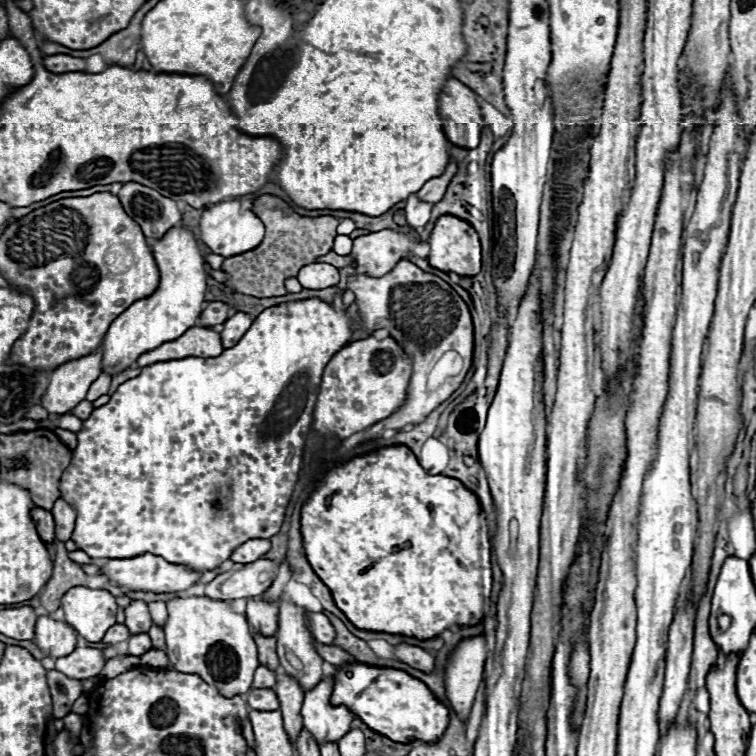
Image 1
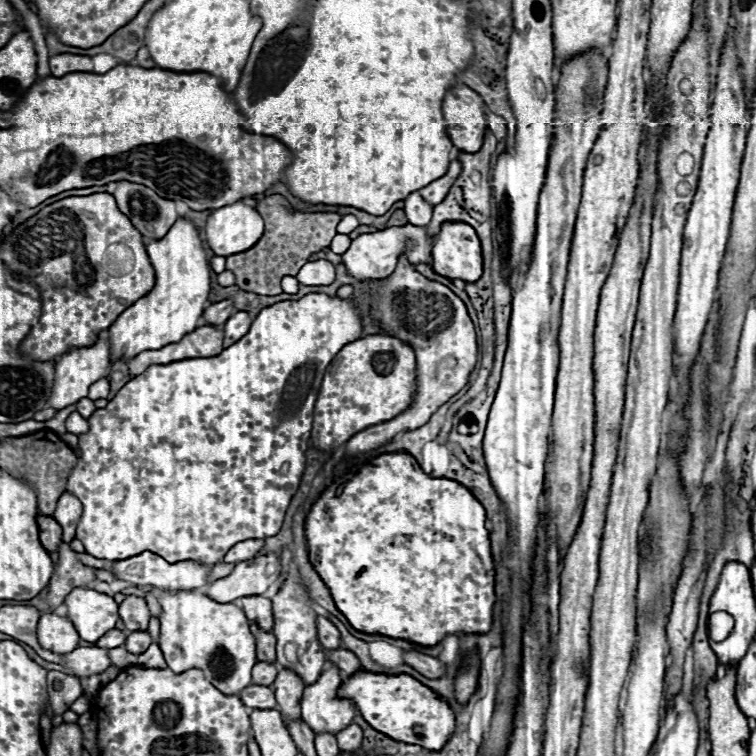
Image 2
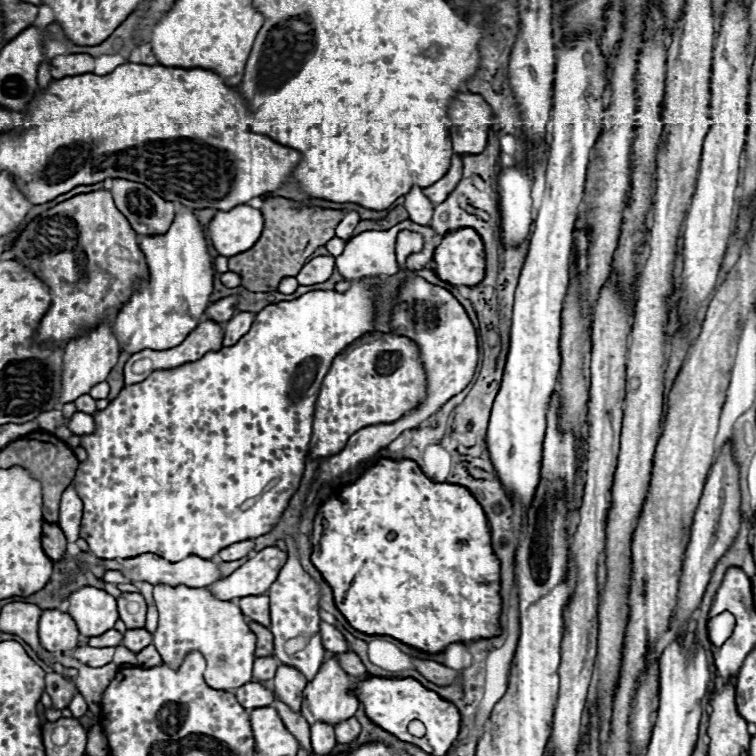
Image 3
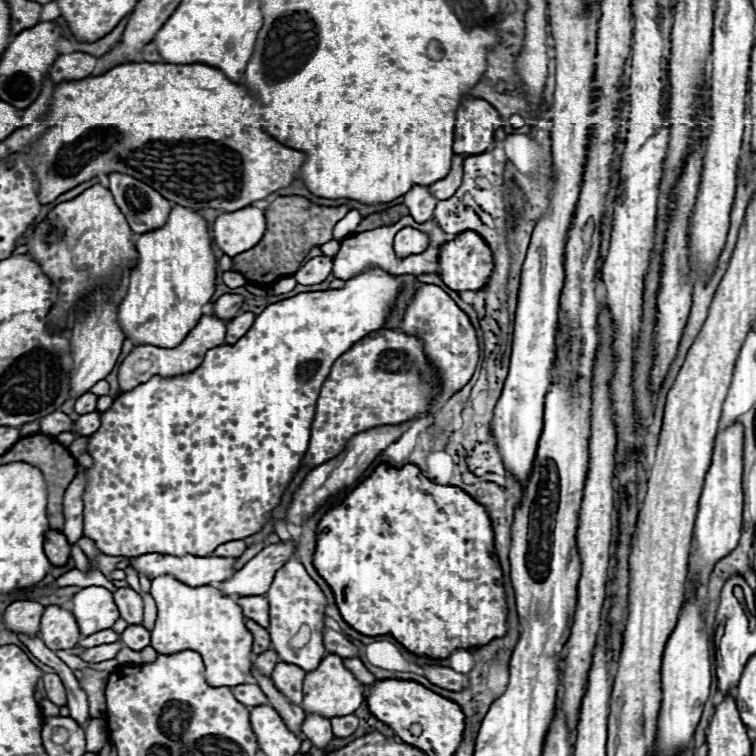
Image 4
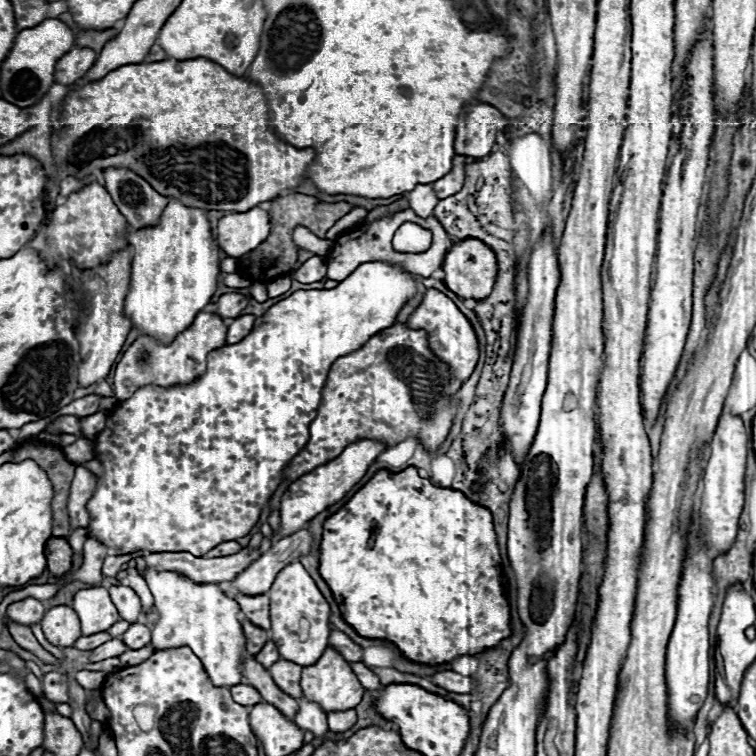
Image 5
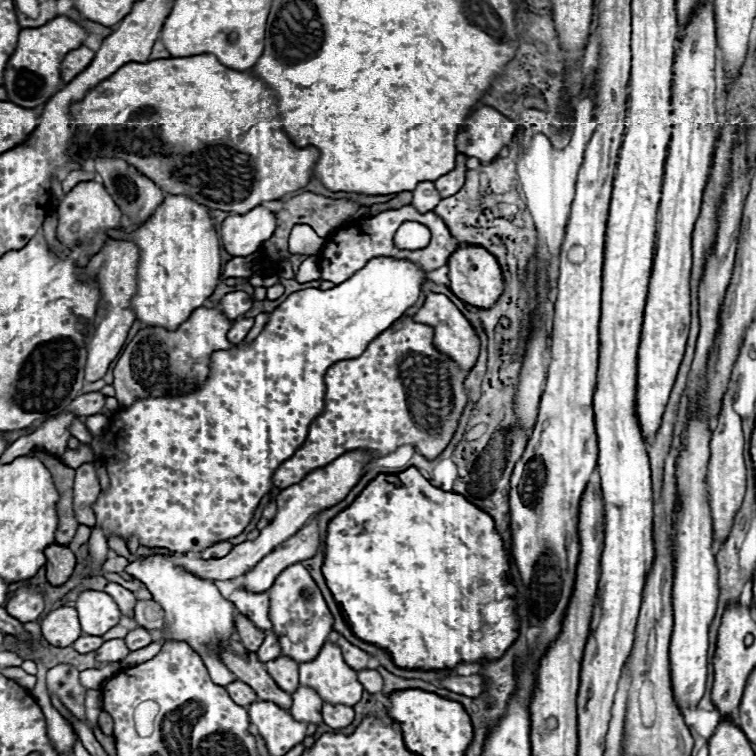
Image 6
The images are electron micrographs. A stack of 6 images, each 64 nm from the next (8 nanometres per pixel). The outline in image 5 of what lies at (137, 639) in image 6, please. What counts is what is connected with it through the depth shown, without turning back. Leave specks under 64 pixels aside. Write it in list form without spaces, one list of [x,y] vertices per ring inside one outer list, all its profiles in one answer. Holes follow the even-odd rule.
[[[130,624],[130,628],[122,634],[122,640],[128,648],[132,650],[138,650],[138,648],[144,648],[150,644],[150,628],[144,626],[144,624]]]

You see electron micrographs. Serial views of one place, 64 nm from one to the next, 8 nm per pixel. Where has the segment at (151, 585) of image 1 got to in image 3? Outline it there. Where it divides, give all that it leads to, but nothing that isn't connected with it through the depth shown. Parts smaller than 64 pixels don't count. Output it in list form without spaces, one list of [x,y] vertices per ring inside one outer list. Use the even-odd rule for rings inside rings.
[[[146,552],[134,558],[126,558],[120,564],[120,572],[130,582],[206,588],[220,578],[218,562],[202,560],[198,556],[184,558],[182,562],[166,562],[164,558]]]

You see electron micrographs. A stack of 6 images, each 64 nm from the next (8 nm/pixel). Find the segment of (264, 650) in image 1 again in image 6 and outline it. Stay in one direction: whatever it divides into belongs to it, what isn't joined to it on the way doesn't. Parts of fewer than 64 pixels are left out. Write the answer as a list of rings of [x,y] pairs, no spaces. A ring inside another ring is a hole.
[[[236,612],[236,630],[238,630],[240,642],[244,644],[244,648],[248,652],[256,652],[260,648],[260,644],[264,642],[264,638],[266,638],[264,630],[258,630],[246,616],[242,616],[238,612]]]

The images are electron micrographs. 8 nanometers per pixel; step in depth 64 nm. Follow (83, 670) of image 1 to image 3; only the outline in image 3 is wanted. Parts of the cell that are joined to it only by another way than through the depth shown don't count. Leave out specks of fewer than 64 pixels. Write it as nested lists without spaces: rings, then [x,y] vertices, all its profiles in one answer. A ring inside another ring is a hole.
[[[78,646],[72,654],[74,660],[86,664],[90,668],[102,668],[112,662],[114,648],[92,648],[92,646]]]

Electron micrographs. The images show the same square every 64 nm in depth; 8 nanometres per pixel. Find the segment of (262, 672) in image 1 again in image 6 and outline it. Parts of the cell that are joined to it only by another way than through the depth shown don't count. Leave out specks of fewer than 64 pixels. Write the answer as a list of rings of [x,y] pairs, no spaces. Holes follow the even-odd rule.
[[[268,634],[266,636],[266,640],[264,640],[264,644],[260,646],[260,650],[256,652],[258,654],[258,660],[260,662],[272,662],[272,660],[276,660],[278,656],[280,656],[280,646],[278,646],[278,638],[274,638],[274,634]]]

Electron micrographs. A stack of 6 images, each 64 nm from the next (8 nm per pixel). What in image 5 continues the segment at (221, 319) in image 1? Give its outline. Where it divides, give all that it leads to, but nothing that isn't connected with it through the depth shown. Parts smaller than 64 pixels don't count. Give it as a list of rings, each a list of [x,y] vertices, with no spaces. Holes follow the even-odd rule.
[[[222,294],[220,300],[216,302],[218,310],[216,314],[222,318],[238,318],[242,314],[242,310],[246,308],[248,300],[244,294]]]

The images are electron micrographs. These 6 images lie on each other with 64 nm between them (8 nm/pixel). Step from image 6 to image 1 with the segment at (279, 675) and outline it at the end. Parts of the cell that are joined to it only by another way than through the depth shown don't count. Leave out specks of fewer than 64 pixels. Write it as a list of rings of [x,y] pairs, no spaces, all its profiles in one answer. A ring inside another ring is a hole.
[[[280,674],[274,686],[278,700],[280,700],[280,710],[284,714],[284,728],[286,734],[290,736],[292,746],[296,748],[296,740],[300,736],[302,730],[302,716],[300,716],[300,708],[304,702],[304,690],[298,686],[298,682],[294,682],[294,678],[290,678],[288,674]]]

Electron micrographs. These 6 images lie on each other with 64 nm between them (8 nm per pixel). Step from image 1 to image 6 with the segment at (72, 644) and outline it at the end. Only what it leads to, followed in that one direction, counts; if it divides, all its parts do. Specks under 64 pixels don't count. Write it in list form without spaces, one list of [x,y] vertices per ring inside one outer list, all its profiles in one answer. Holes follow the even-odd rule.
[[[60,606],[52,612],[48,612],[46,618],[42,620],[42,634],[52,646],[66,648],[66,646],[74,644],[82,634],[80,622],[78,622],[78,612],[70,606]]]

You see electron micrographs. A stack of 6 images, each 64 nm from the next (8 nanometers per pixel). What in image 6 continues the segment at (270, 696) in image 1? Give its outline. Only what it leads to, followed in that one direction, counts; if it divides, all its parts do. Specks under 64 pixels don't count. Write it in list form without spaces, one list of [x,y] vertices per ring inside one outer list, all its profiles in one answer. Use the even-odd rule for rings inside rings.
[[[232,682],[230,686],[226,686],[226,690],[228,690],[228,694],[230,694],[230,698],[238,704],[238,706],[250,706],[252,702],[256,702],[258,700],[258,696],[254,694],[254,690],[250,688],[250,686],[246,686],[244,682]]]

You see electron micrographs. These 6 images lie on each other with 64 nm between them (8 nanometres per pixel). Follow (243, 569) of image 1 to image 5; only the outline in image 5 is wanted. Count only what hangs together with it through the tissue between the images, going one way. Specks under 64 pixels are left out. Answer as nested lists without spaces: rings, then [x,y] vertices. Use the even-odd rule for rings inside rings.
[[[300,530],[296,534],[290,534],[276,544],[272,544],[270,550],[266,550],[258,560],[254,560],[250,566],[246,566],[232,582],[232,586],[240,594],[248,596],[258,596],[270,590],[276,574],[290,562],[294,562],[300,552],[308,554],[310,552],[310,532]]]

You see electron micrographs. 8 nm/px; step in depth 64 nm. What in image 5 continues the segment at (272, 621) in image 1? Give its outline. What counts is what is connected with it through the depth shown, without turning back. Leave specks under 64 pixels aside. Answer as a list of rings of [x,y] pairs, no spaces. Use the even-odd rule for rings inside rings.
[[[236,594],[234,600],[240,604],[242,614],[254,622],[256,626],[262,626],[264,630],[271,628],[269,605],[270,600],[266,594],[258,596],[246,596],[246,594]]]

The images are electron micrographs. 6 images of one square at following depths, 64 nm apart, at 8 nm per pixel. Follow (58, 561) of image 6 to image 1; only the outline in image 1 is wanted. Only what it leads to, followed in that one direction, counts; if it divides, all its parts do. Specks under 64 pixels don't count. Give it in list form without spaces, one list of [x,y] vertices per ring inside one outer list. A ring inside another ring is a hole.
[[[34,506],[32,508],[32,518],[36,522],[36,528],[38,528],[38,534],[44,542],[52,542],[56,540],[54,538],[54,520],[52,520],[52,514],[48,510],[42,510],[40,506]]]

